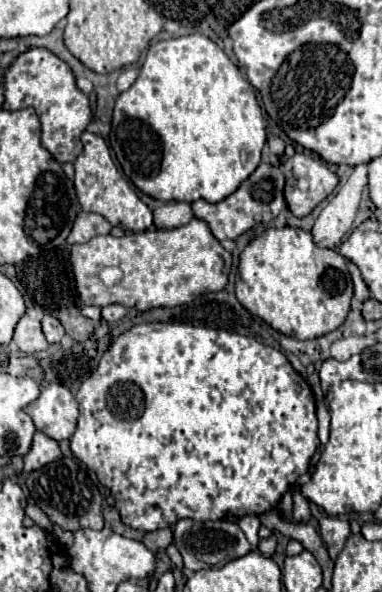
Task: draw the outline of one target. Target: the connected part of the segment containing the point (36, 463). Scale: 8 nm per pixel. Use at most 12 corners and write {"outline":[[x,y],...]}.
{"outline":[[35,432],[31,450],[23,458],[23,472],[57,460],[59,444]]}

